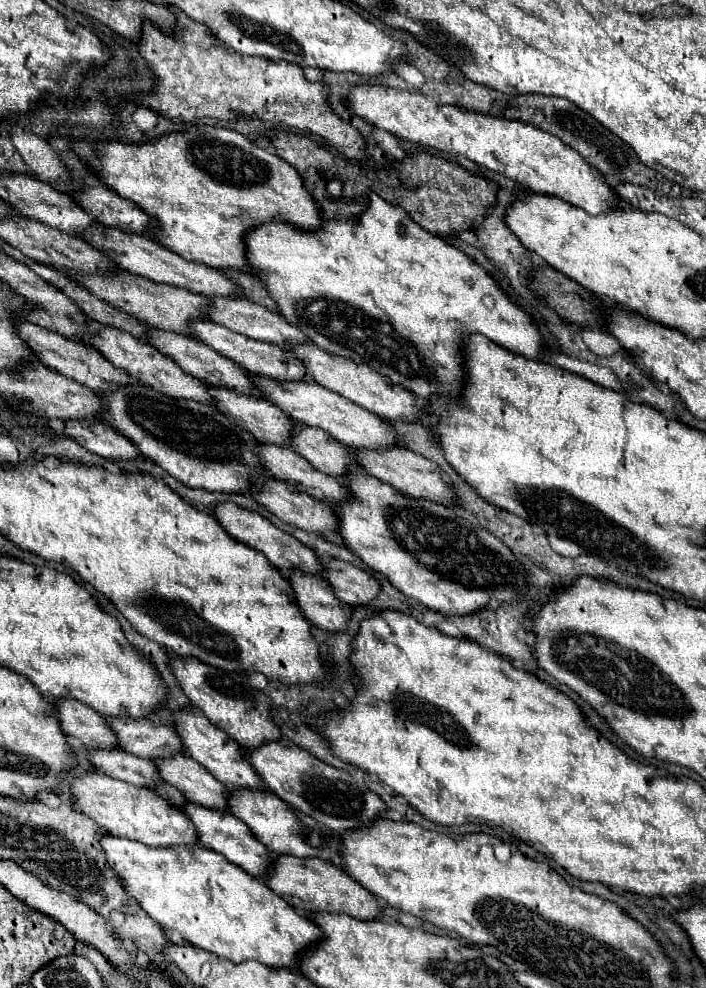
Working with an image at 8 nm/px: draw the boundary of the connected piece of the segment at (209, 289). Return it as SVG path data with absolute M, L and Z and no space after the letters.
M95 223L93 229L85 229L81 233L83 241L87 241L93 249L105 253L109 259L113 259L113 263L119 269L125 269L129 273L153 279L157 283L169 283L175 287L185 287L189 291L201 293L201 295L241 295L237 285L227 279L221 271L211 269L203 263L193 263L193 261L185 261L183 257L171 253L169 249L161 247L157 241L153 241L151 237L145 235L137 235L137 233L125 233L121 229L113 229L113 227L105 227L101 223Z

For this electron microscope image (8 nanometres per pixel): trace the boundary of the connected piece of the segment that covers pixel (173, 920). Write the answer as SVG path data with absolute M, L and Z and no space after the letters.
M111 833L99 839L109 867L117 873L121 887L131 895L139 907L159 925L167 929L177 929L185 941L205 951L211 951L233 963L243 963L255 959L269 967L287 967L293 969L297 963L297 953L305 947L317 943L323 933L309 919L297 915L281 897L263 885L261 879L251 877L243 869L229 865L219 853L205 849L201 845L177 845L177 847L147 847L141 841L131 841L125 837L115 837Z

